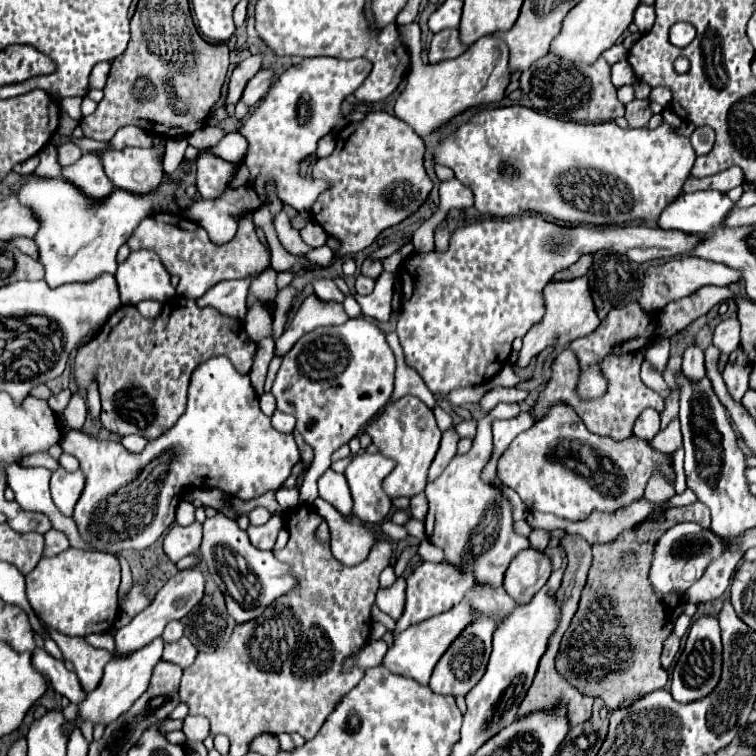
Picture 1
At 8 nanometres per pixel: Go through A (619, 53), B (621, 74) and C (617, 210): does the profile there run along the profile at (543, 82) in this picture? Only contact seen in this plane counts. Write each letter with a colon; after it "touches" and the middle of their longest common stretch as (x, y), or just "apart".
A: touches (606, 60)
B: touches (611, 80)
C: touches (567, 120)

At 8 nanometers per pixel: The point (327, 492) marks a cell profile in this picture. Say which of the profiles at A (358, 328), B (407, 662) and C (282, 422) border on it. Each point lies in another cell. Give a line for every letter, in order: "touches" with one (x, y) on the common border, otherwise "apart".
A: touches (317, 481)
B: apart
C: apart

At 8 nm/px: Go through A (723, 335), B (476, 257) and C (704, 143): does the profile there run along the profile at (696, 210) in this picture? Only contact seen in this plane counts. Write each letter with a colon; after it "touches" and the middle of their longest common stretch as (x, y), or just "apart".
A: apart
B: touches (678, 230)
C: apart

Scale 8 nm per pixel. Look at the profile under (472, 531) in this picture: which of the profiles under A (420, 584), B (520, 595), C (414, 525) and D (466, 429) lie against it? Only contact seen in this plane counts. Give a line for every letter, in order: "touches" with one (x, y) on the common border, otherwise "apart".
A: touches (462, 569)
B: touches (511, 560)
C: touches (425, 531)
D: touches (476, 428)

